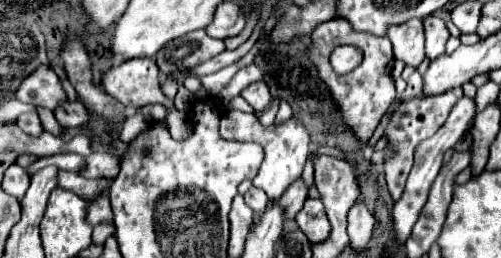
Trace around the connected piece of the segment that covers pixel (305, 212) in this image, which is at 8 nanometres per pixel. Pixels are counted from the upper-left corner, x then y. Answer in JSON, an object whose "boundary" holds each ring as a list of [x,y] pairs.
{"boundary":[[[307,198],[295,222],[311,242],[321,242],[329,236],[329,220],[325,216],[325,206],[321,200]]]}

